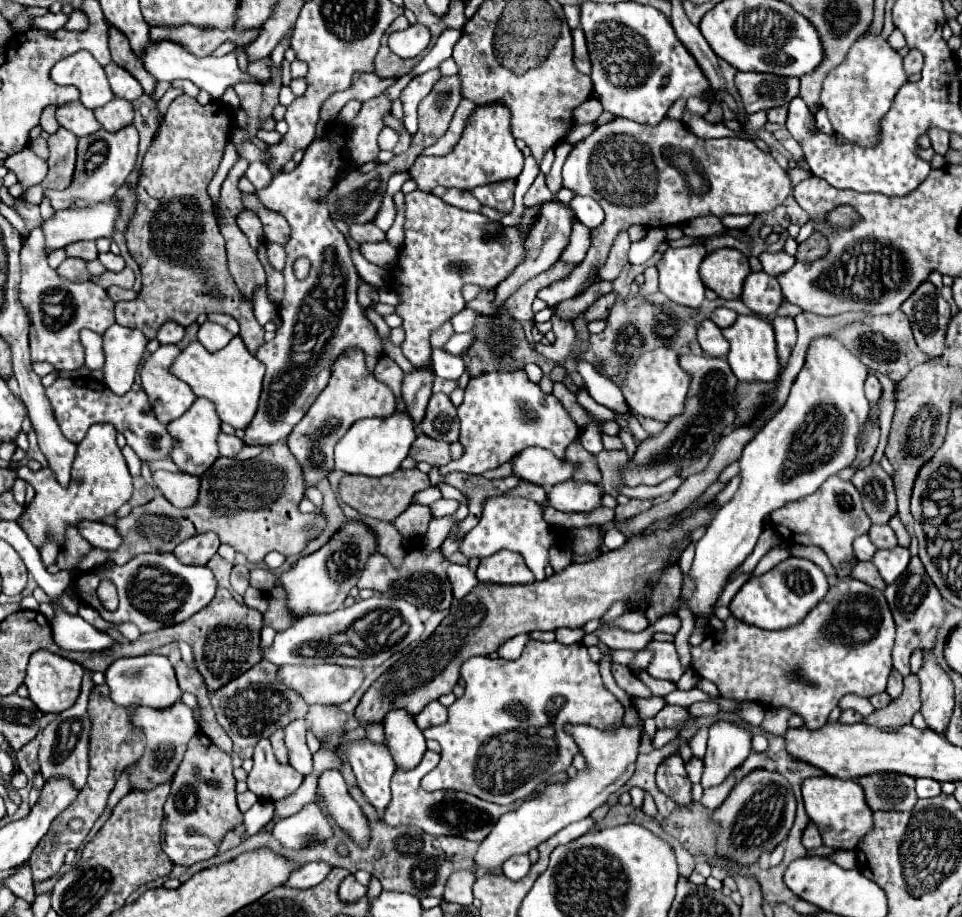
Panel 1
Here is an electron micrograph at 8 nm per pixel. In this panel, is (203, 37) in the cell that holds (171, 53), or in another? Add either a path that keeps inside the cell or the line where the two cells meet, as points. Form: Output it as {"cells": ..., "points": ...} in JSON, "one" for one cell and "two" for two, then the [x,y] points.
{"cells":"two","points":[[151,42],[173,41],[175,44],[180,45],[180,47],[186,48],[195,56],[206,58],[213,55]]}

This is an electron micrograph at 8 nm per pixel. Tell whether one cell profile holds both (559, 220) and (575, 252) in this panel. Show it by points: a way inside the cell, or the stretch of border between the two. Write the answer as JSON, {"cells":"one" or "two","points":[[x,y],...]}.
{"cells":"two","points":[[558,261],[558,257],[562,254],[562,249],[565,249],[566,245],[569,243],[572,223],[575,218]]}

